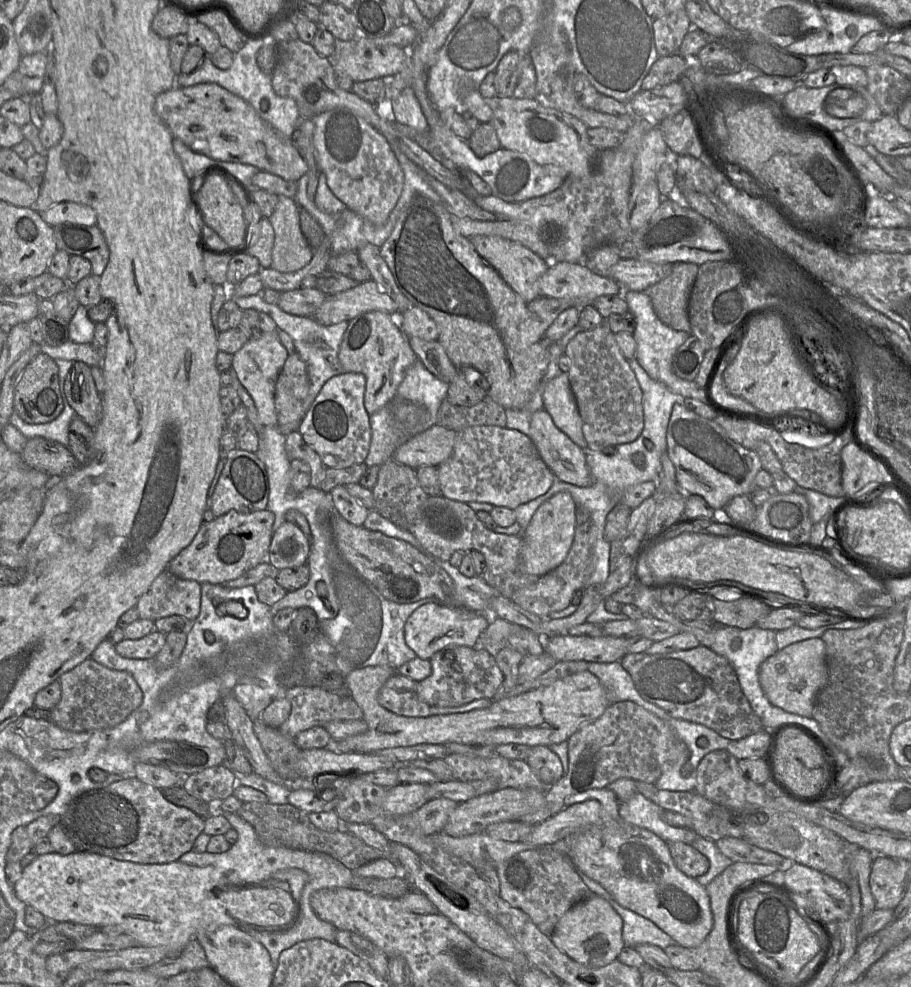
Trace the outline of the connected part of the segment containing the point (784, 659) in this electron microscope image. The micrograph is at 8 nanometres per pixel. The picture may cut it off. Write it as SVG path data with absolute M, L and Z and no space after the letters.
M820 638L793 643L764 660L758 669L759 683L768 701L786 712L812 717L818 693L828 683L826 647Z

